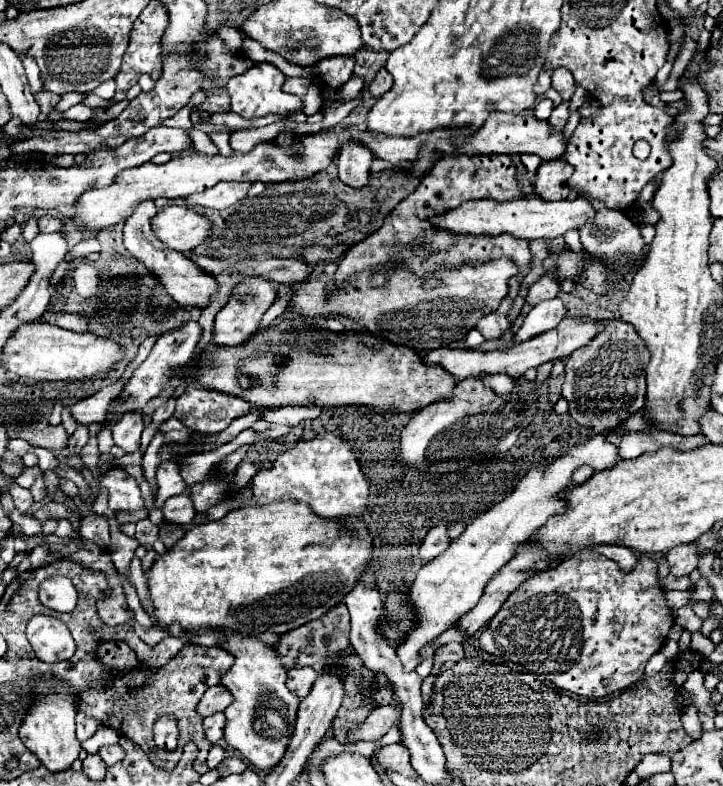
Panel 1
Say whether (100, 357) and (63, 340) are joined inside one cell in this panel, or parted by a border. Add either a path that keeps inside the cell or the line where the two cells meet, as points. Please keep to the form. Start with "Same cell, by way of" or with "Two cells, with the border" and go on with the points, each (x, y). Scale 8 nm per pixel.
Same cell, by way of (83, 357)

